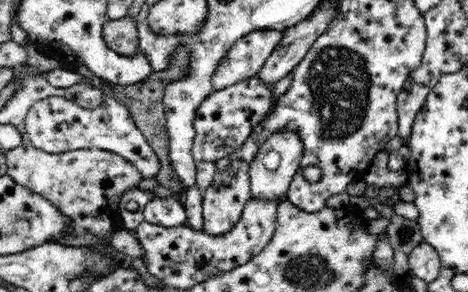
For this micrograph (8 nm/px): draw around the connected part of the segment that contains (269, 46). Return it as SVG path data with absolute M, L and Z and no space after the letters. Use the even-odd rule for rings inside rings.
M255 30L235 41L211 79L213 90L223 90L253 78L282 40L283 30Z

